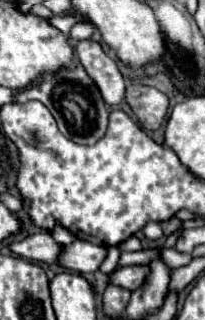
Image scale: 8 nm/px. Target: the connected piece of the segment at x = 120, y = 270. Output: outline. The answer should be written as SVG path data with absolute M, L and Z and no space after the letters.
M147 265L145 267L117 267L111 275L109 275L109 283L135 291L137 287L141 287L145 275L147 275Z

